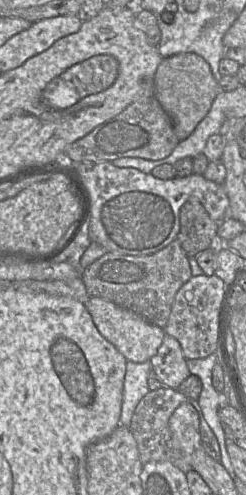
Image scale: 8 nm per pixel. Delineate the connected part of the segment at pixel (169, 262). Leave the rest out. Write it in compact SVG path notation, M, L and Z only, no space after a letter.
M177 239L160 251L145 256L106 252L82 271L90 297L109 300L162 329L168 322L176 293L191 277L188 256Z

